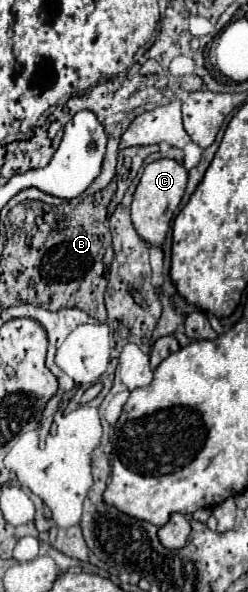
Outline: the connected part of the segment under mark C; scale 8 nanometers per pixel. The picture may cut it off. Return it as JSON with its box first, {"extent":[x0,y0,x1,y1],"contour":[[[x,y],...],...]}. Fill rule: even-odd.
{"extent":[131,159,187,247],"contour":[[[159,159],[159,161],[153,161],[145,167],[143,177],[141,177],[141,181],[135,189],[135,195],[133,195],[131,221],[133,221],[137,235],[141,235],[141,239],[145,239],[147,247],[163,247],[165,235],[171,227],[173,213],[185,193],[185,185],[187,185],[187,171],[177,161]]]}

